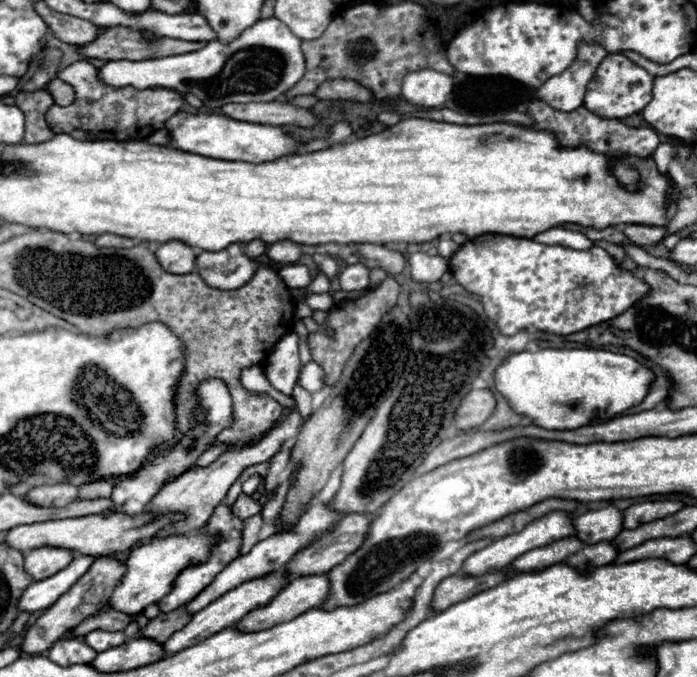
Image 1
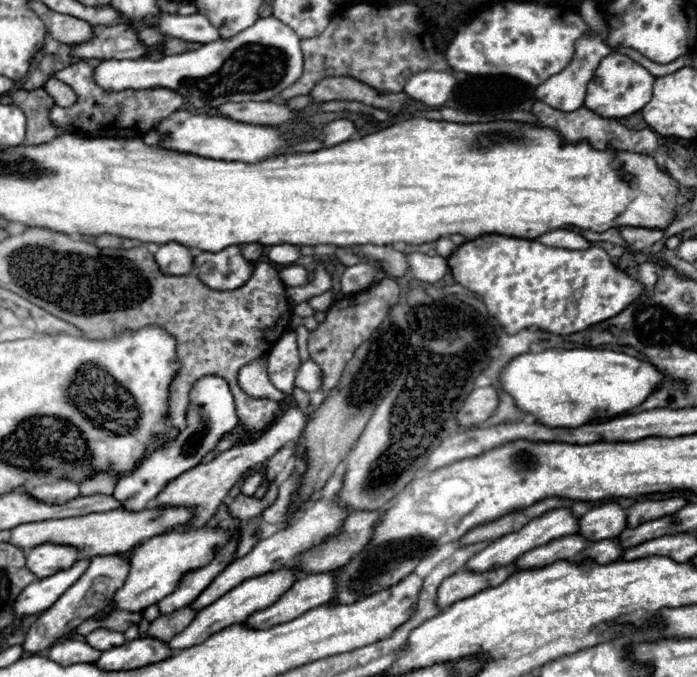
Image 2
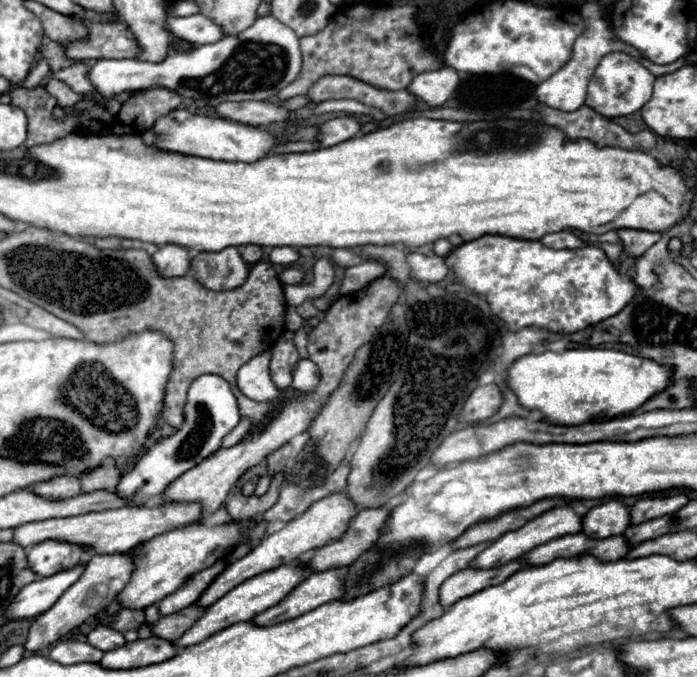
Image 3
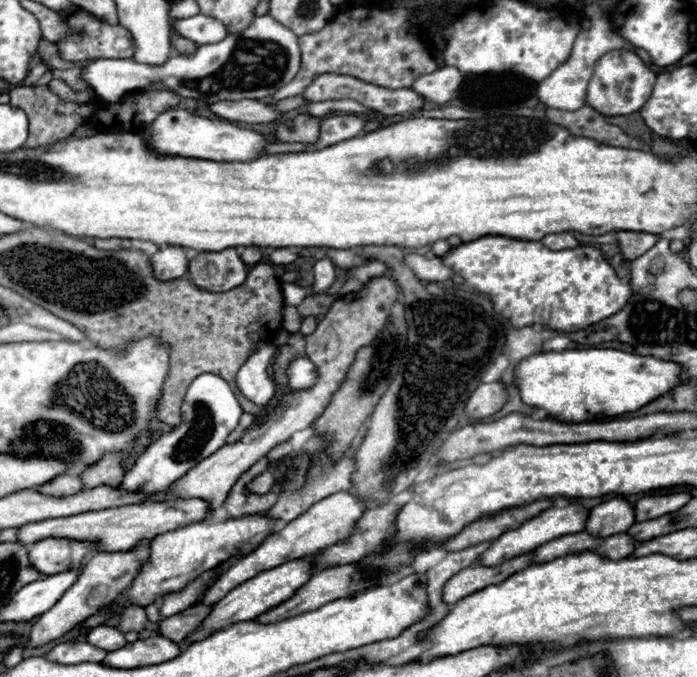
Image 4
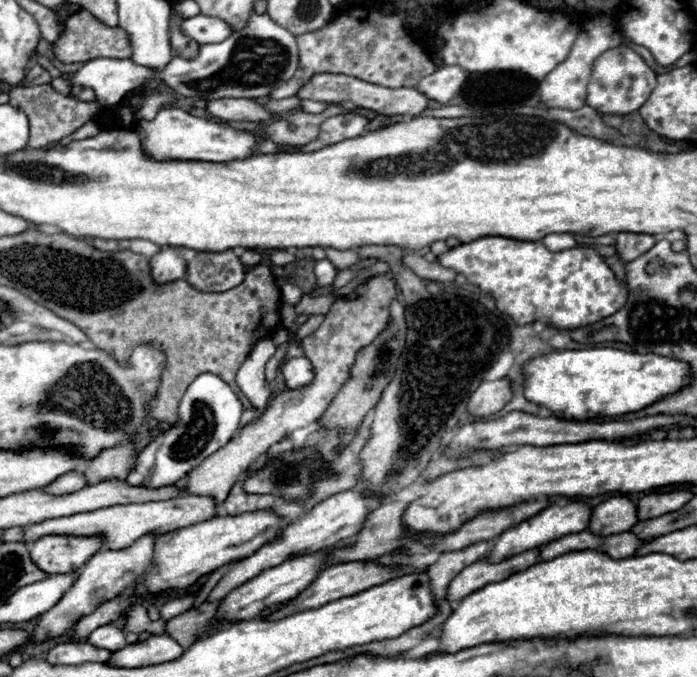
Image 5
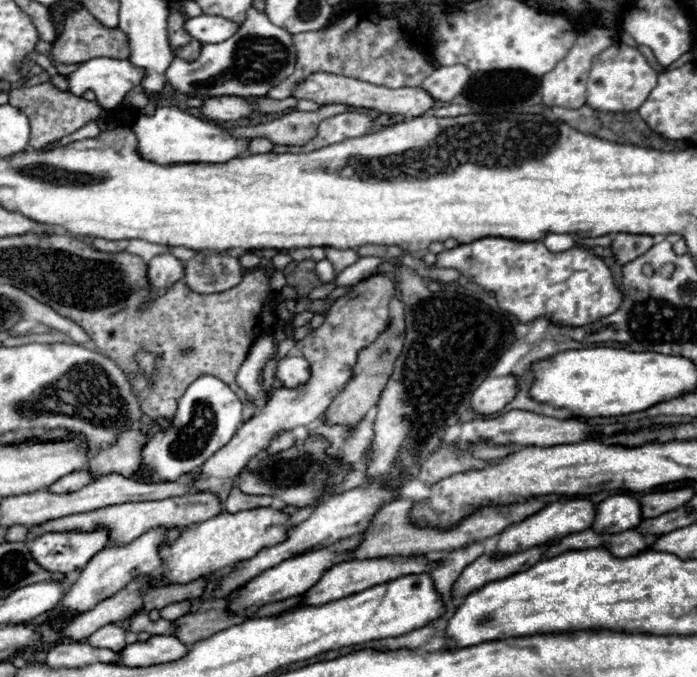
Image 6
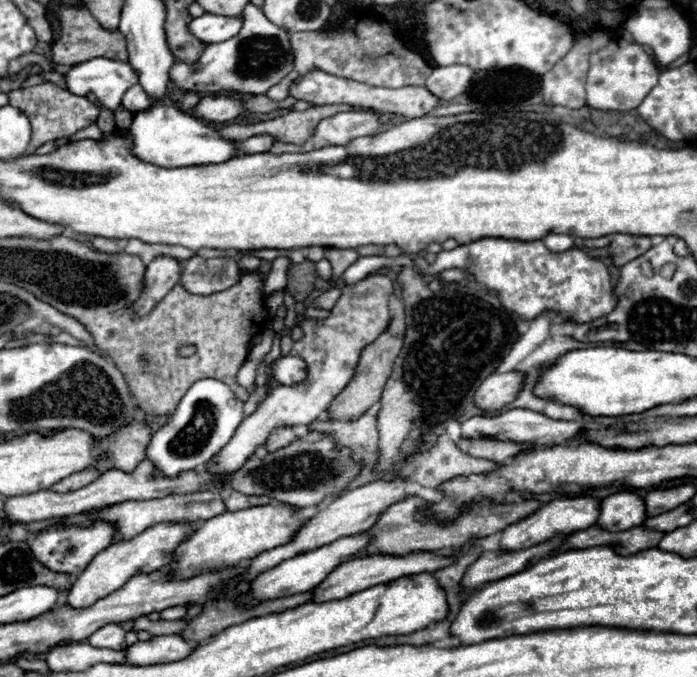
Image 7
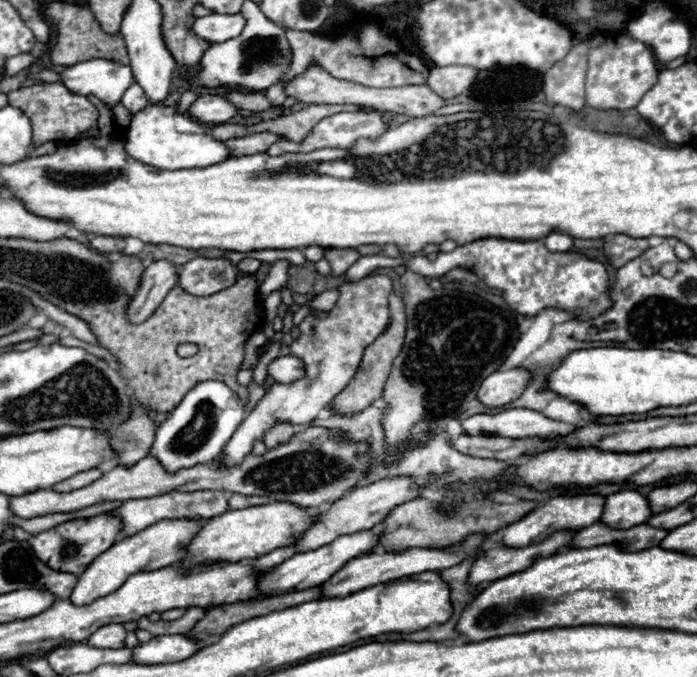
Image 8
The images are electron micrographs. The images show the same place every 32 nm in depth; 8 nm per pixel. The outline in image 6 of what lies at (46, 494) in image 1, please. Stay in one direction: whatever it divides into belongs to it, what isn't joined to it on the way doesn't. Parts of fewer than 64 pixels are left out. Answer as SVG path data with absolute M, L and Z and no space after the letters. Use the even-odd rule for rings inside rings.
M70 472L68 476L62 476L60 480L56 480L52 486L48 486L50 492L56 494L64 494L64 492L76 492L80 488L84 488L86 484L90 484L92 478L88 472Z

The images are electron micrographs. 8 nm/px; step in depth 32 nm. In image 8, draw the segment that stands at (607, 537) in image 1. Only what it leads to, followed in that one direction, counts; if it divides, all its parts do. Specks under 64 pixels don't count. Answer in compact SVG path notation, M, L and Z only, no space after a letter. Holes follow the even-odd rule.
M626 488L606 498L604 516L600 516L600 520L604 520L608 528L632 528L636 524L644 524L650 516L652 512L646 496L638 490Z

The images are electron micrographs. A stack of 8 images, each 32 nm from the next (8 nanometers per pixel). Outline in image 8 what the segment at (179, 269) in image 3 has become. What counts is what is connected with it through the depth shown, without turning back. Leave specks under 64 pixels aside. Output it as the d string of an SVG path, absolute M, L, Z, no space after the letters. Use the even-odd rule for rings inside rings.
M154 260L144 270L140 288L132 298L132 302L128 304L130 322L138 324L146 320L176 284L178 284L176 264L172 264L170 260Z

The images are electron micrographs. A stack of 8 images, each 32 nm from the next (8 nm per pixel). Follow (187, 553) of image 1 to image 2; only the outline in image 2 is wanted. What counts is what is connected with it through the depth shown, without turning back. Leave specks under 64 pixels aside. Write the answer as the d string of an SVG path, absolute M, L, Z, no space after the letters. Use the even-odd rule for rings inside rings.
M198 528L198 530L174 530L160 536L154 536L152 540L146 540L144 544L136 546L130 556L130 572L124 580L122 588L114 594L114 604L118 610L126 612L142 612L150 604L158 604L164 596L172 594L178 586L180 578L188 570L196 570L206 566L216 550L224 546L230 540L230 534L220 528Z

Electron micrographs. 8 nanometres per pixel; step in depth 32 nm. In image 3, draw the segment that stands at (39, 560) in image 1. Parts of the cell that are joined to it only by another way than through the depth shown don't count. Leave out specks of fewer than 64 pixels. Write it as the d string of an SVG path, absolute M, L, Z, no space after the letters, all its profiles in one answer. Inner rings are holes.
M46 540L28 548L26 554L28 554L28 566L38 576L52 576L56 572L74 568L82 558L82 546Z

